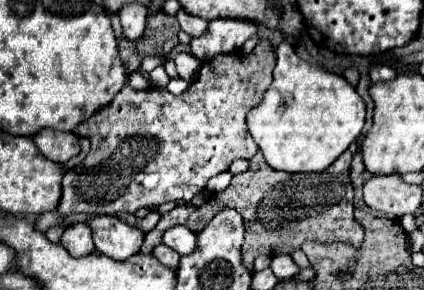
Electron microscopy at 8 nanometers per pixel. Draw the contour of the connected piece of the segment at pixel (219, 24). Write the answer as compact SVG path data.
M213 19L209 33L205 33L205 37L193 37L189 49L201 61L209 61L221 53L241 51L243 43L257 35L259 27L259 23L249 19Z

